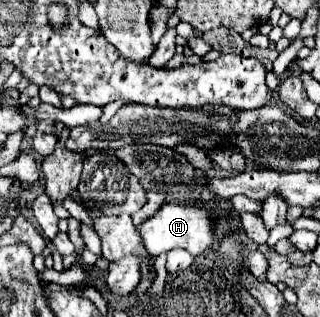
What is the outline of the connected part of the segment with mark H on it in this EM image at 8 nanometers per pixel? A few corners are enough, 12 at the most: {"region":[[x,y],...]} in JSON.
{"region":[[169,202],[141,238],[151,256],[215,246],[215,224],[233,214]]}

